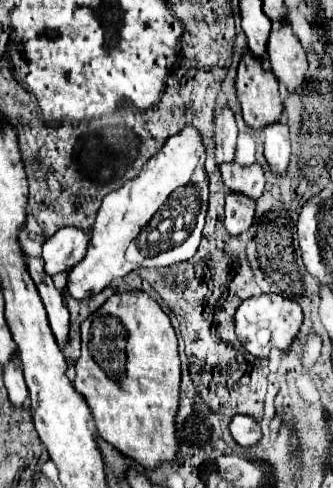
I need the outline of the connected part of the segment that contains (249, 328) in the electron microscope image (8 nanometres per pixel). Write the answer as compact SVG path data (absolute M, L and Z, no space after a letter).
M280 294L252 296L246 302L242 302L236 310L236 336L252 356L268 358L268 352L272 348L286 350L290 346L300 328L300 322L302 322L302 310L296 302L290 302Z

